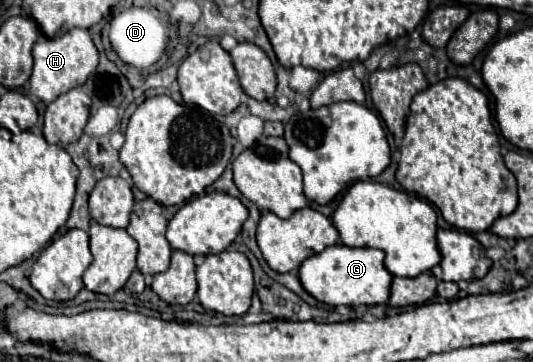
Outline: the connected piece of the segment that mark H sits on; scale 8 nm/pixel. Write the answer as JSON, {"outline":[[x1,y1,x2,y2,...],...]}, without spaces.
{"outline":[[74,28,58,38,40,38,32,48,34,58,34,70,30,76,30,92,44,100,46,104,64,94,66,90,72,90,74,86,82,86,86,78,96,70,98,66,98,50,88,34,88,30]]}

